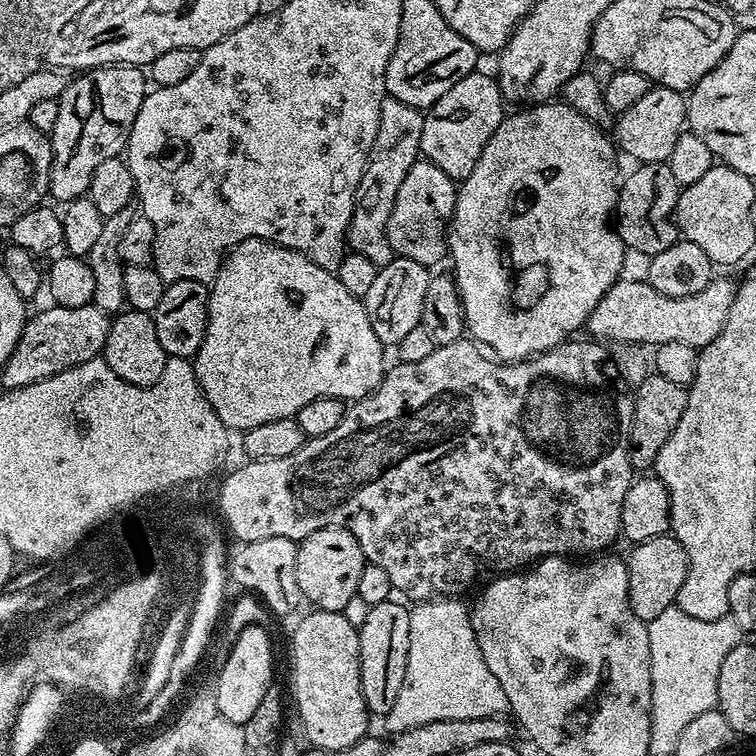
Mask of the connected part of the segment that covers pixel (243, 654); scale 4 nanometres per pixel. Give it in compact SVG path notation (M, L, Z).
M256 622L249 623L236 636L224 665L220 668L220 677L216 680L214 699L222 718L230 718L230 722L244 725L254 718L254 710L258 710L262 698L273 687L272 684L272 640L268 632Z

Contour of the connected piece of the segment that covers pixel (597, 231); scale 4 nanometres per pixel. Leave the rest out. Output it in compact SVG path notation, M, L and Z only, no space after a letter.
M545 102L521 107L520 112L505 115L504 121L494 130L490 142L486 142L486 150L482 150L482 158L478 158L478 166L466 178L456 193L456 205L452 215L452 223L448 229L448 256L452 260L451 275L456 277L456 285L464 307L464 323L466 332L475 343L483 346L497 361L511 362L527 360L530 356L538 356L541 352L565 343L573 334L585 327L602 294L610 290L620 279L622 258L625 247L610 223L614 216L618 195L618 176L616 180L616 156L618 149L605 129L598 127L590 118L582 118L578 110L563 102Z

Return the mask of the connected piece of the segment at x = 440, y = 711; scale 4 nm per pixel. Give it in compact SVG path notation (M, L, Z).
M460 598L421 600L409 611L410 650L406 662L406 678L402 678L402 690L398 690L393 708L382 717L382 724L388 734L408 732L411 728L435 720L490 718L509 711L506 690L502 690L498 678L490 674L490 666L486 666L486 658L482 658L482 650L478 650L478 638L474 638L470 608L462 601Z

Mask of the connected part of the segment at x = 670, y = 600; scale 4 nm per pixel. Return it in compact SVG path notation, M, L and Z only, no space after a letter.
M669 534L650 538L646 542L635 545L632 553L626 556L628 566L628 597L634 614L645 622L658 618L662 610L673 607L678 598L678 590L682 590L682 582L688 577L688 559L682 542Z

